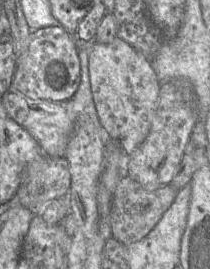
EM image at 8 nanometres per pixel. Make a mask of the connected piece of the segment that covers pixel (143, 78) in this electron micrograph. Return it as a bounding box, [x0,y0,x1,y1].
[88,37,160,156]

